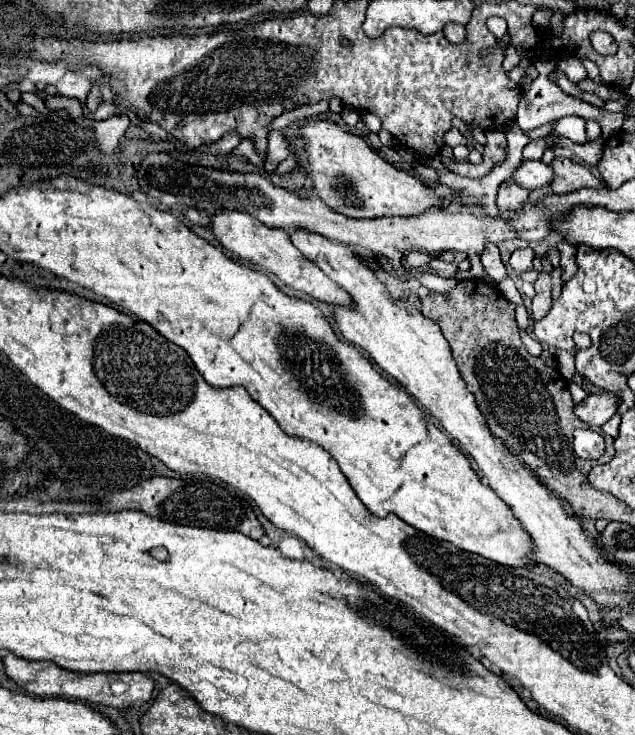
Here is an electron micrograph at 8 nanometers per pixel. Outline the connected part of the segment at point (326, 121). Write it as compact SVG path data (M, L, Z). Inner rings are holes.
M310 118L300 136L306 154L306 176L312 180L312 188L320 200L334 212L350 218L380 218L380 216L416 216L428 208L444 208L446 202L424 186L412 174L396 170L380 154L376 154L364 138L342 130L330 118Z

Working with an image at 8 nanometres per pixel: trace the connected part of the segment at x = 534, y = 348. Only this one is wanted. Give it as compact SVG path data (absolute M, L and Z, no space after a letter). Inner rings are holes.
M520 330L520 338L522 338L522 342L524 342L526 350L528 350L532 356L540 356L540 352L542 352L540 342L536 342L534 338L530 338L530 336L526 334L526 330Z

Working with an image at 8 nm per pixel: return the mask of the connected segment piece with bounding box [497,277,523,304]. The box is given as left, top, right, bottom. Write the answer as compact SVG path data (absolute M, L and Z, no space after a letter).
M505 278L497 285L497 287L501 294L510 302L514 304L523 304L521 294L516 289L515 284L511 278Z

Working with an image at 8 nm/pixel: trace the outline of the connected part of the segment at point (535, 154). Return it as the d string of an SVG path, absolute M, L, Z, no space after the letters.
M532 140L526 148L524 148L524 160L538 160L542 154L544 154L544 150L546 150L546 144L542 142L542 140Z

